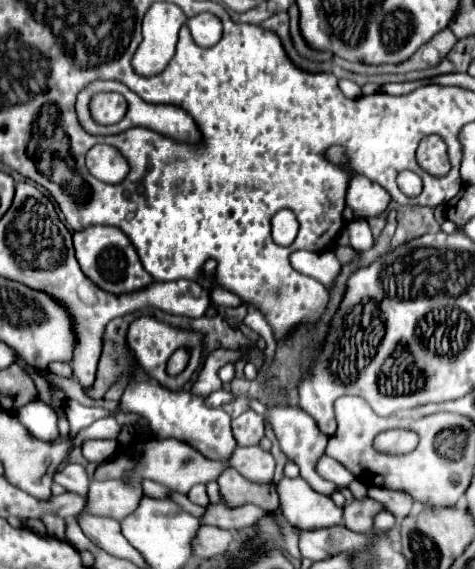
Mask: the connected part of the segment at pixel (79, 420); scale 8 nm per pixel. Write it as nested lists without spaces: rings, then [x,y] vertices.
[[[66,400],[64,412],[66,412],[66,416],[68,416],[72,436],[74,436],[78,430],[90,426],[94,420],[100,420],[100,418],[112,414],[112,412],[102,410],[102,408],[88,408],[88,410],[86,410],[86,408],[84,408],[82,404],[78,404],[76,400]]]

